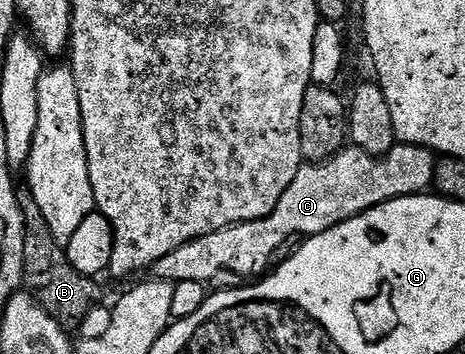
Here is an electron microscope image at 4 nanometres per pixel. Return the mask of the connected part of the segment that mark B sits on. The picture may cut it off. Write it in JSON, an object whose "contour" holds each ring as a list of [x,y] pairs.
{"contour":[[[19,187],[18,197],[22,200],[26,237],[24,238],[24,278],[25,291],[34,297],[60,327],[67,330],[81,329],[88,310],[99,307],[102,292],[98,289],[99,281],[93,276],[80,274],[68,262],[65,247],[48,231],[48,222],[44,222],[44,214],[40,214],[40,206],[36,206],[29,187]]]}

